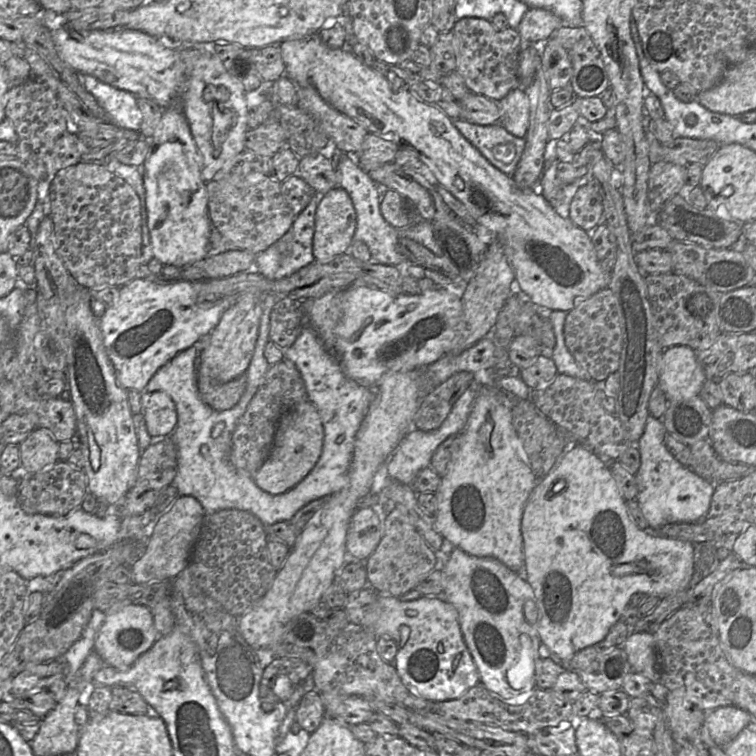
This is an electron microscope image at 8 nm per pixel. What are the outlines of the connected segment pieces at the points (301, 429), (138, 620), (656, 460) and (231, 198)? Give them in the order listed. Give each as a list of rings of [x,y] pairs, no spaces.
[[[310,400],[294,405],[278,424],[271,452],[253,480],[265,492],[278,495],[300,483],[316,465],[323,447],[321,416]]]
[[[130,604],[106,615],[96,634],[94,651],[101,657],[106,666],[126,671],[152,647],[158,637],[151,610],[145,605]]]
[[[649,415],[637,442],[641,464],[635,475],[636,500],[651,529],[659,529],[671,523],[701,521],[709,511],[715,489],[715,483],[703,479],[675,459],[664,443],[666,433],[662,421]]]
[[[252,173],[246,177],[215,176],[206,183],[208,210],[211,224],[222,237],[240,250],[259,254],[281,239],[292,227],[296,214],[288,206],[281,191],[281,182],[262,173]]]

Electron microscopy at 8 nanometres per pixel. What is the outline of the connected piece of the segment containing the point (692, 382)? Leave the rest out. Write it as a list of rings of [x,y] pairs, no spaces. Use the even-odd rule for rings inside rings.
[[[675,345],[664,349],[658,385],[669,401],[699,395],[706,379],[692,348]]]

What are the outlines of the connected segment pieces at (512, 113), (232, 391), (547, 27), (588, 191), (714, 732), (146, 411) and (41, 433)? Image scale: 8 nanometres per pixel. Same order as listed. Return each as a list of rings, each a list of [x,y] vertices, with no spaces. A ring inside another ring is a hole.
[[[524,87],[511,90],[499,102],[500,124],[512,135],[524,138],[529,125],[529,99]]]
[[[245,372],[228,382],[211,380],[208,376],[197,374],[197,386],[202,401],[217,411],[225,411],[236,405],[246,389],[246,384]]]
[[[530,8],[517,30],[524,44],[542,45],[563,24],[563,20],[548,9]]]
[[[593,179],[576,191],[570,203],[568,218],[590,233],[599,224],[602,214],[601,186]]]
[[[722,706],[707,712],[703,727],[711,739],[719,746],[730,743],[751,721],[753,717],[744,709]]]
[[[152,392],[142,411],[151,437],[170,436],[173,433],[177,424],[177,410],[166,392]]]
[[[36,428],[19,444],[21,466],[16,475],[25,477],[60,461],[59,443],[49,430]]]

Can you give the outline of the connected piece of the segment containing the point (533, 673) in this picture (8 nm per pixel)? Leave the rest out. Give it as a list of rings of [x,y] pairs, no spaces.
[[[454,547],[443,569],[443,598],[457,611],[462,633],[480,682],[511,704],[511,698],[534,691],[540,674],[539,613],[531,585],[499,560],[471,556]]]

